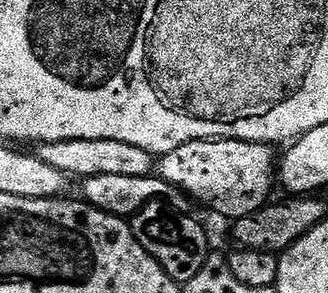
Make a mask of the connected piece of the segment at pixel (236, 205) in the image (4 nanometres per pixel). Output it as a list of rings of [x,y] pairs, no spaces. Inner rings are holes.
[[[194,140],[177,146],[177,150],[169,150],[158,157],[157,175],[160,180],[169,182],[192,201],[200,200],[207,208],[212,208],[228,222],[245,218],[245,214],[253,214],[261,210],[272,199],[271,187],[277,184],[277,152],[270,144],[258,144],[248,140]]]

